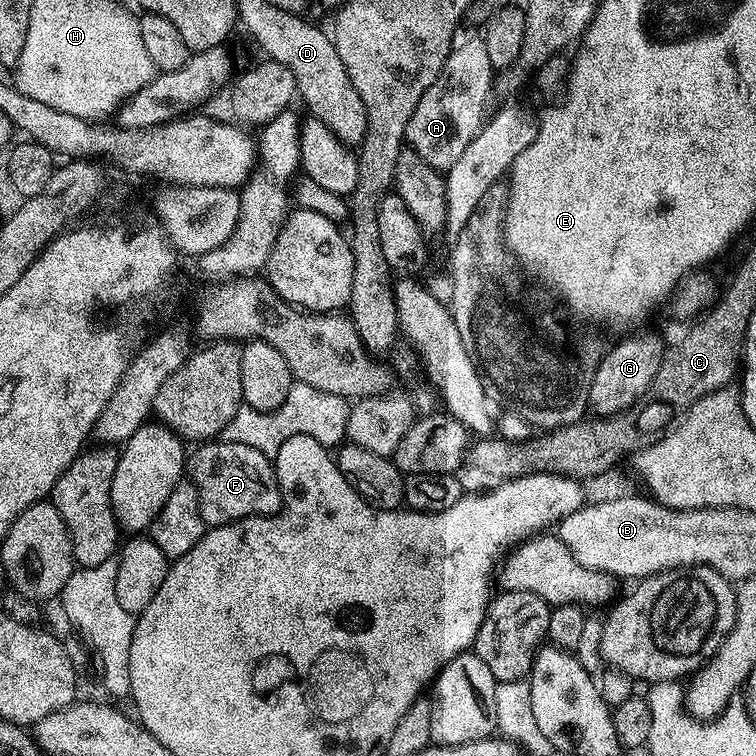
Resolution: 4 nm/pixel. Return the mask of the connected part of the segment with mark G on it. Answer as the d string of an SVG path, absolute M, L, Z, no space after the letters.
M643 332L620 338L609 352L601 355L600 365L591 373L592 385L586 391L587 407L604 416L600 418L615 418L627 412L641 396L647 396L648 388L654 382L654 374L658 374L658 366L662 366L664 361L666 344L658 337Z

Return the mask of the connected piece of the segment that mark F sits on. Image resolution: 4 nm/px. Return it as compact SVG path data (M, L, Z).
M226 439L219 442L204 442L197 448L200 449L190 456L190 483L198 490L202 518L208 528L233 524L236 520L246 520L251 516L275 516L280 511L282 507L280 483L276 480L276 469L269 457L263 456L256 448L235 444L233 440Z

